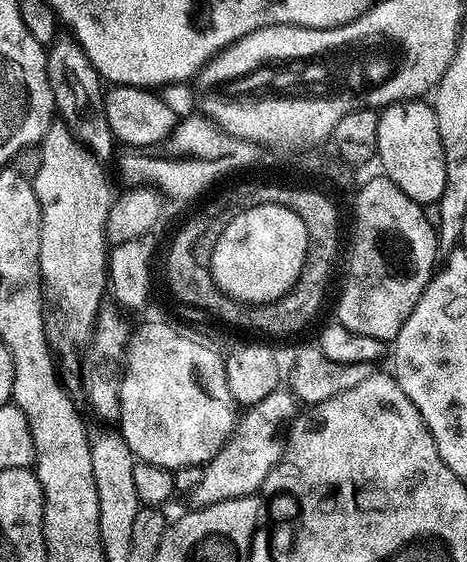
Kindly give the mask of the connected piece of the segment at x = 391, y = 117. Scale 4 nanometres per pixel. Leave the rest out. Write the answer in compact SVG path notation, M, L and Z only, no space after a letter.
M405 100L383 107L379 116L376 158L384 169L381 170L383 177L398 184L398 188L402 188L402 192L419 206L439 202L442 188L446 188L446 156L438 132L436 111L427 101Z

